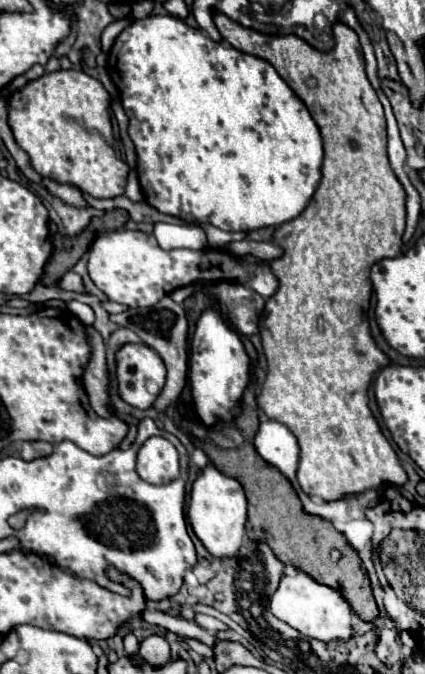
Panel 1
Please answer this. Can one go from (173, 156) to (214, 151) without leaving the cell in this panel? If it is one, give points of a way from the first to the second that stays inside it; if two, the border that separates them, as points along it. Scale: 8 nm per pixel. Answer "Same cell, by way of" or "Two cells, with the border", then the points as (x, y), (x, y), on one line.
Same cell, by way of (200, 167)

